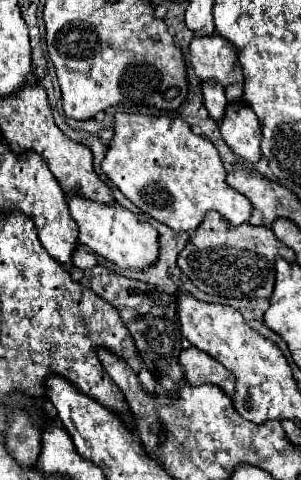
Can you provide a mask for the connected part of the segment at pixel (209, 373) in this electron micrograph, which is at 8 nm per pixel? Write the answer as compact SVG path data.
M188 347L180 353L178 363L184 369L184 379L190 385L202 385L202 383L212 383L218 385L228 397L234 395L234 375L222 367L216 359L210 359L204 351L198 351L196 347Z

